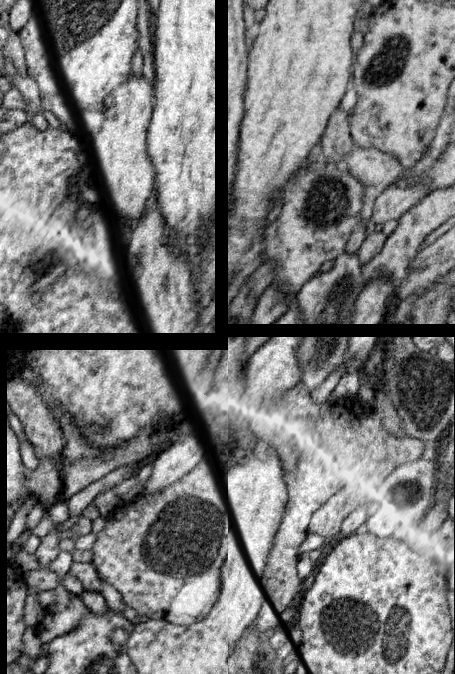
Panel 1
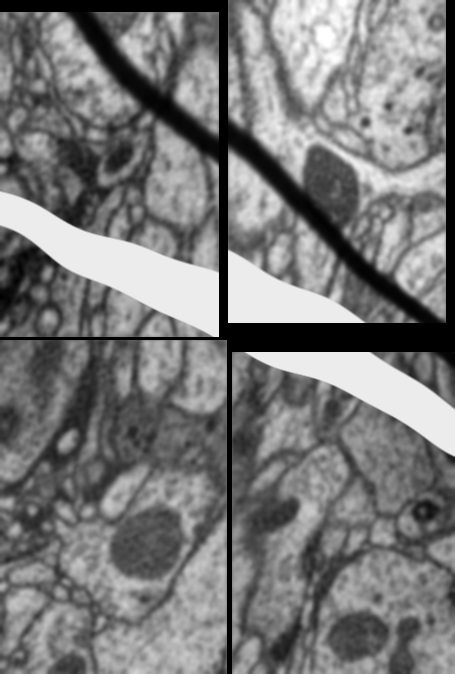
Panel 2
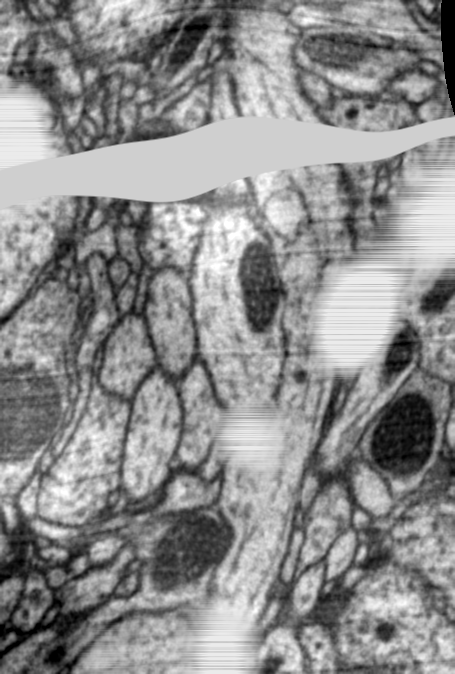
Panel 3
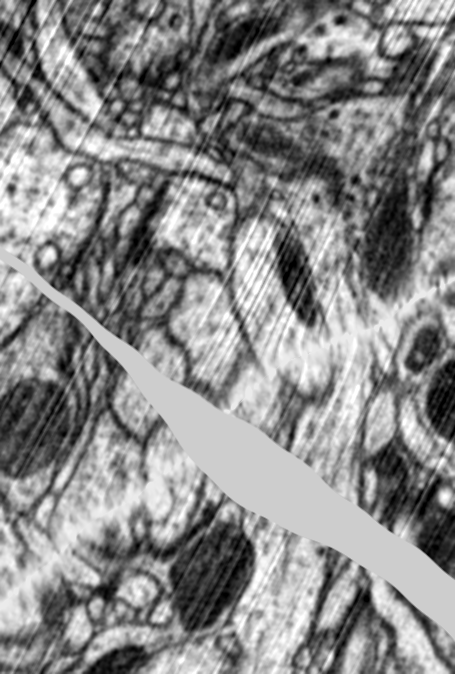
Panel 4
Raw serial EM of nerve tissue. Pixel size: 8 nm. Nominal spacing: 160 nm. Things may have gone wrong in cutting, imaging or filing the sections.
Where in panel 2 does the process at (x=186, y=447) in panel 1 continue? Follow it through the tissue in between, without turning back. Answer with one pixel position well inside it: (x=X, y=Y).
(x=114, y=500)

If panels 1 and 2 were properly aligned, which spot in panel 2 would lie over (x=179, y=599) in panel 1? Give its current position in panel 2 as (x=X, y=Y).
(x=143, y=605)

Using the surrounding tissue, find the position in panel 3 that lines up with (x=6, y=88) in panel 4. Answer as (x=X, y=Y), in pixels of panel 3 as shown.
(x=6, y=55)

